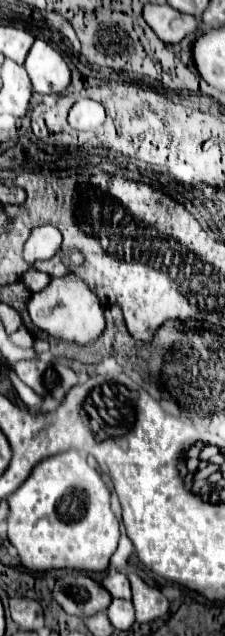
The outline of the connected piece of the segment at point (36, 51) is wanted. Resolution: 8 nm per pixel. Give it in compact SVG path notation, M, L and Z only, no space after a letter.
M35 40L23 66L37 94L59 94L71 82L71 72L63 56L43 40Z

